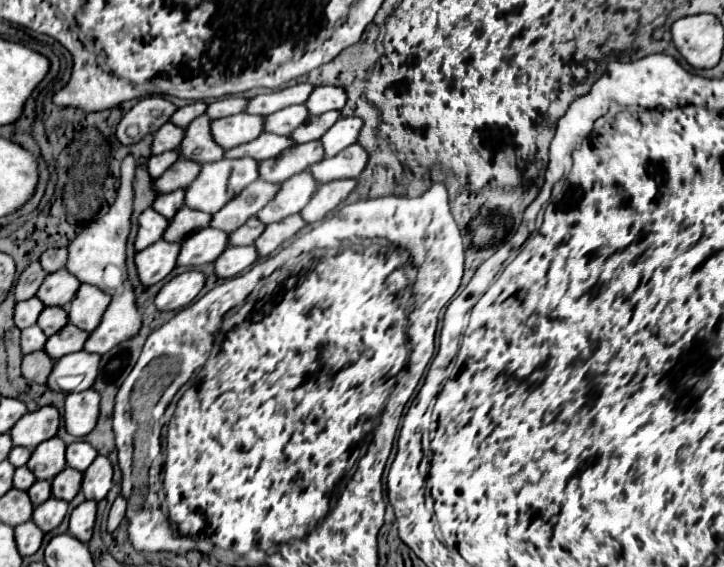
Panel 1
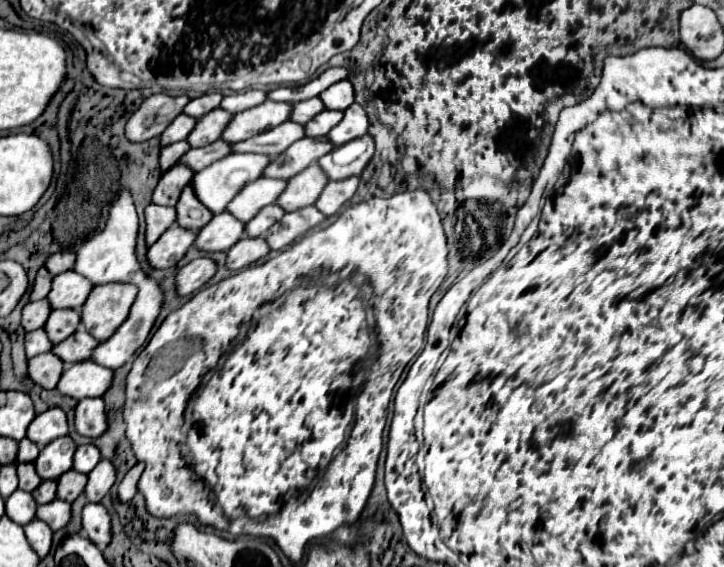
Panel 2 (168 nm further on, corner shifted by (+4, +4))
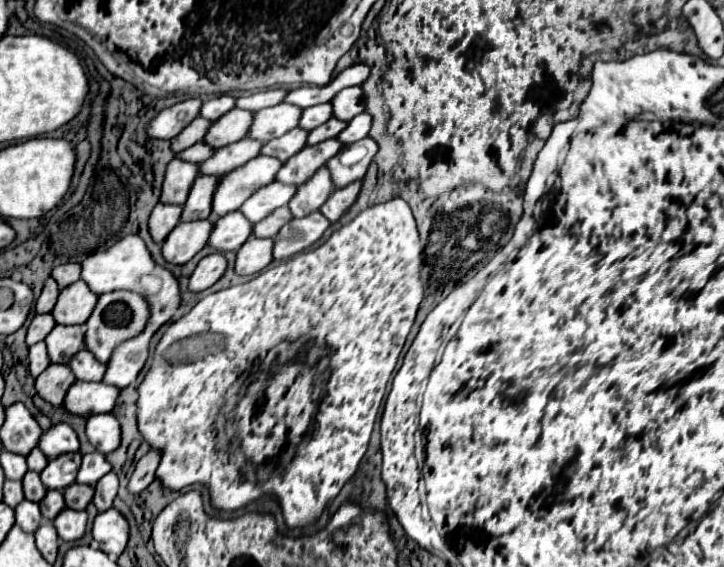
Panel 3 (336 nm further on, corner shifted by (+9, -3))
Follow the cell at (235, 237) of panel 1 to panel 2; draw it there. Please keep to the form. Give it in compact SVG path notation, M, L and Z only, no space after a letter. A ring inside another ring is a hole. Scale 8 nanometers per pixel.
M269 204L267 208L263 208L253 220L247 222L247 234L249 236L265 236L267 230L279 222L283 218L285 210L279 204Z

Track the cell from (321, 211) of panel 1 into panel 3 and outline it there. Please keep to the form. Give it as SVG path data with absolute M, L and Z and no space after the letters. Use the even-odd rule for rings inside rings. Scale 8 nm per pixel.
M350 183L342 189L336 189L328 199L326 203L320 207L320 213L330 221L330 223L336 223L346 211L348 207L356 201L358 193L360 193L360 185L362 183Z

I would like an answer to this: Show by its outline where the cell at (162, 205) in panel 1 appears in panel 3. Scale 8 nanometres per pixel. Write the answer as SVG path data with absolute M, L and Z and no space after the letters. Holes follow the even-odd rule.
M180 159L170 161L168 167L166 167L164 183L162 183L160 203L182 205L186 201L190 185L196 177L198 177L198 165L186 163L186 161L180 161Z

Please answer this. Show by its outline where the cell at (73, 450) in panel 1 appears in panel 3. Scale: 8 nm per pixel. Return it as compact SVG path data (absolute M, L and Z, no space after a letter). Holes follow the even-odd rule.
M98 451L88 453L82 457L82 467L78 471L76 481L86 483L86 485L94 485L94 481L98 481L108 471L112 471L112 465L106 461L106 457L102 453L98 453Z

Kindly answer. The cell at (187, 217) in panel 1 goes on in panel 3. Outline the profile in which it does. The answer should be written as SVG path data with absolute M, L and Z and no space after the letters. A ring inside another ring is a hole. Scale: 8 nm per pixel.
M200 175L196 177L194 185L190 187L188 199L182 205L182 219L180 221L202 221L210 217L210 203L212 203L212 193L218 183L218 175Z

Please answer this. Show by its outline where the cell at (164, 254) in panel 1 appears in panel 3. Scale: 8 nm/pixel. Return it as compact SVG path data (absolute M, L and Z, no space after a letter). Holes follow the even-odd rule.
M210 219L180 223L166 237L162 245L162 257L174 265L188 263L206 245L210 229L212 229Z

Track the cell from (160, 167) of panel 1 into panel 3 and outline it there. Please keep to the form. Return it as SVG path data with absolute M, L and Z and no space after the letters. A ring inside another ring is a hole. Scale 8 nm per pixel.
M196 143L196 145L188 147L188 149L184 149L182 153L178 153L176 157L182 157L184 161L198 163L198 161L204 161L204 157L208 159L210 155L212 155L212 147L208 147L206 143Z

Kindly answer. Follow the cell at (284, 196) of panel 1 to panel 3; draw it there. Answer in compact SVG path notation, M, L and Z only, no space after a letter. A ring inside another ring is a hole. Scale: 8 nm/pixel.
M326 167L318 169L310 181L306 181L302 187L298 187L298 193L290 199L288 207L294 217L306 217L312 211L318 211L320 205L328 199L328 195L334 191L330 173Z

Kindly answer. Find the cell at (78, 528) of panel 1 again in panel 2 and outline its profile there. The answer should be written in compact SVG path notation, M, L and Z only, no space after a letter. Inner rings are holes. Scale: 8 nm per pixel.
M89 502L83 508L83 534L87 534L89 540L99 546L99 550L105 550L105 546L111 542L111 514L103 504Z

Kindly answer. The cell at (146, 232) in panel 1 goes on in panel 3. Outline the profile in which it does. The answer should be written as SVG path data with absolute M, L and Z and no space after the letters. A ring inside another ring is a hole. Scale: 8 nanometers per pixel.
M158 203L148 219L148 229L150 235L154 239L154 243L162 243L168 233L180 223L180 213L182 213L182 205L162 205Z

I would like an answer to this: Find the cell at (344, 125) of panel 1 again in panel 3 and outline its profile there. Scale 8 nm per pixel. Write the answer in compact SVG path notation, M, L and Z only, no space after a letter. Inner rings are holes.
M360 113L356 115L348 125L346 129L340 133L338 141L342 141L342 145L352 145L360 139L364 139L370 131L370 125L372 125L372 117L368 113Z

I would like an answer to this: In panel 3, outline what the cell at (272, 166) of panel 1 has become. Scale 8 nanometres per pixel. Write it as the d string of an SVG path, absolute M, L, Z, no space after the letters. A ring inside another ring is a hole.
M336 139L318 143L318 145L306 145L302 151L298 151L294 157L290 157L282 169L276 173L276 181L290 183L290 185L302 185L308 181L316 169L326 165L330 157L334 157L342 145Z

